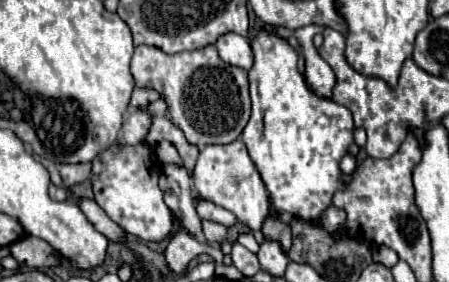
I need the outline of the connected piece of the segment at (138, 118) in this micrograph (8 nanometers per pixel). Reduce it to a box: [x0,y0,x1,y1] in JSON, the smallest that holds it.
[118,105,152,145]

